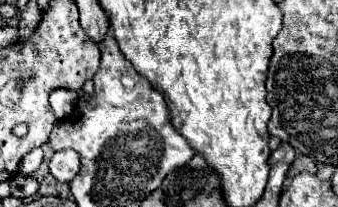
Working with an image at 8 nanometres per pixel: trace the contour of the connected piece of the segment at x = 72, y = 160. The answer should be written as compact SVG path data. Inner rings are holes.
M63 150L63 152L55 152L51 156L49 162L49 170L53 174L53 178L57 178L59 182L71 182L75 178L75 174L79 172L79 154L75 150Z

